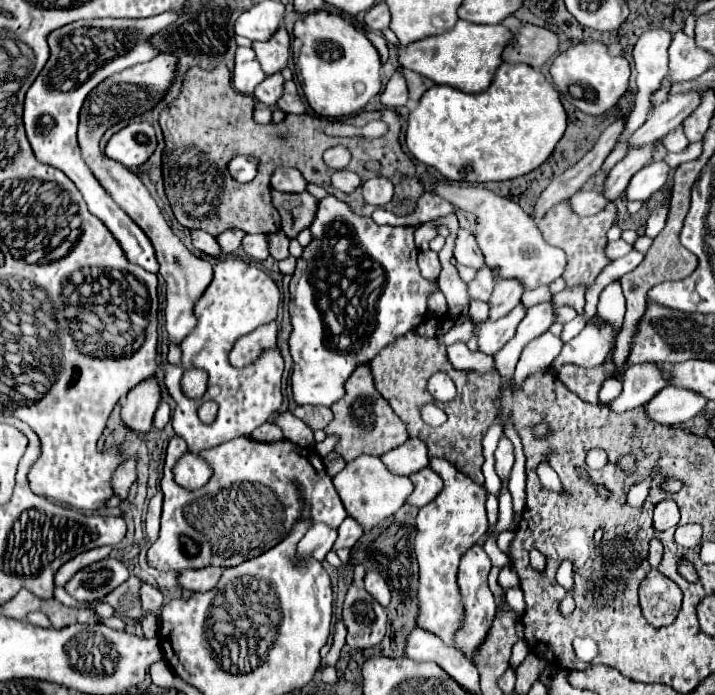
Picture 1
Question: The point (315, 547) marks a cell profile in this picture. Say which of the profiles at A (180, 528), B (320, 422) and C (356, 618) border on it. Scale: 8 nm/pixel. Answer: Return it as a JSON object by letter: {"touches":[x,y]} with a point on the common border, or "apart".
{"A":{"touches":[325,524]},"B":"apart","C":"apart"}

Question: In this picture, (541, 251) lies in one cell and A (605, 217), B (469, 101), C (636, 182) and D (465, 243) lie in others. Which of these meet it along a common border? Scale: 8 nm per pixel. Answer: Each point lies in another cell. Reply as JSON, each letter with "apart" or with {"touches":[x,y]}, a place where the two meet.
{"A":{"touches":[553,246]},"B":{"touches":[463,181]},"C":"apart","D":{"touches":[480,249]}}

